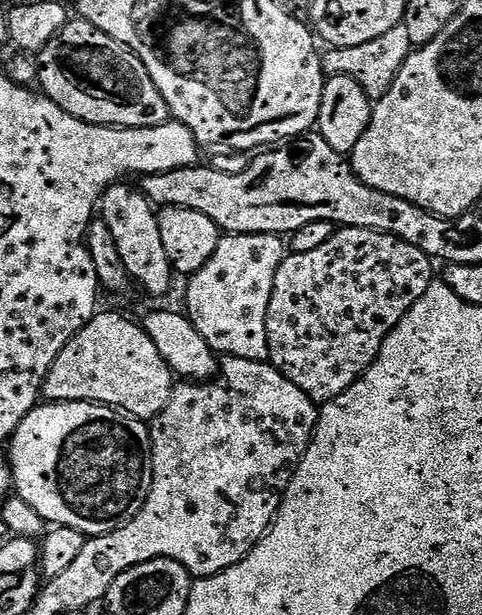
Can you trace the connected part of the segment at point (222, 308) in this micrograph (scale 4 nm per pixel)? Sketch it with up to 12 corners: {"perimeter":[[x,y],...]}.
{"perimeter":[[226,233],[185,314],[219,356],[269,360],[277,235]]}

